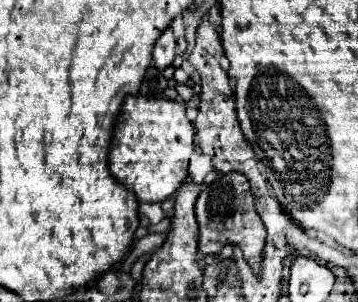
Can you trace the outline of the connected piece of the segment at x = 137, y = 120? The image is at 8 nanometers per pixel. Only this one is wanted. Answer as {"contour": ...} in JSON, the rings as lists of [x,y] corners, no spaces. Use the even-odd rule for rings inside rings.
{"contour":[[[126,96],[114,122],[108,168],[130,188],[140,202],[162,202],[182,186],[188,176],[188,160],[194,150],[194,126],[186,116],[186,104],[168,98]]]}

